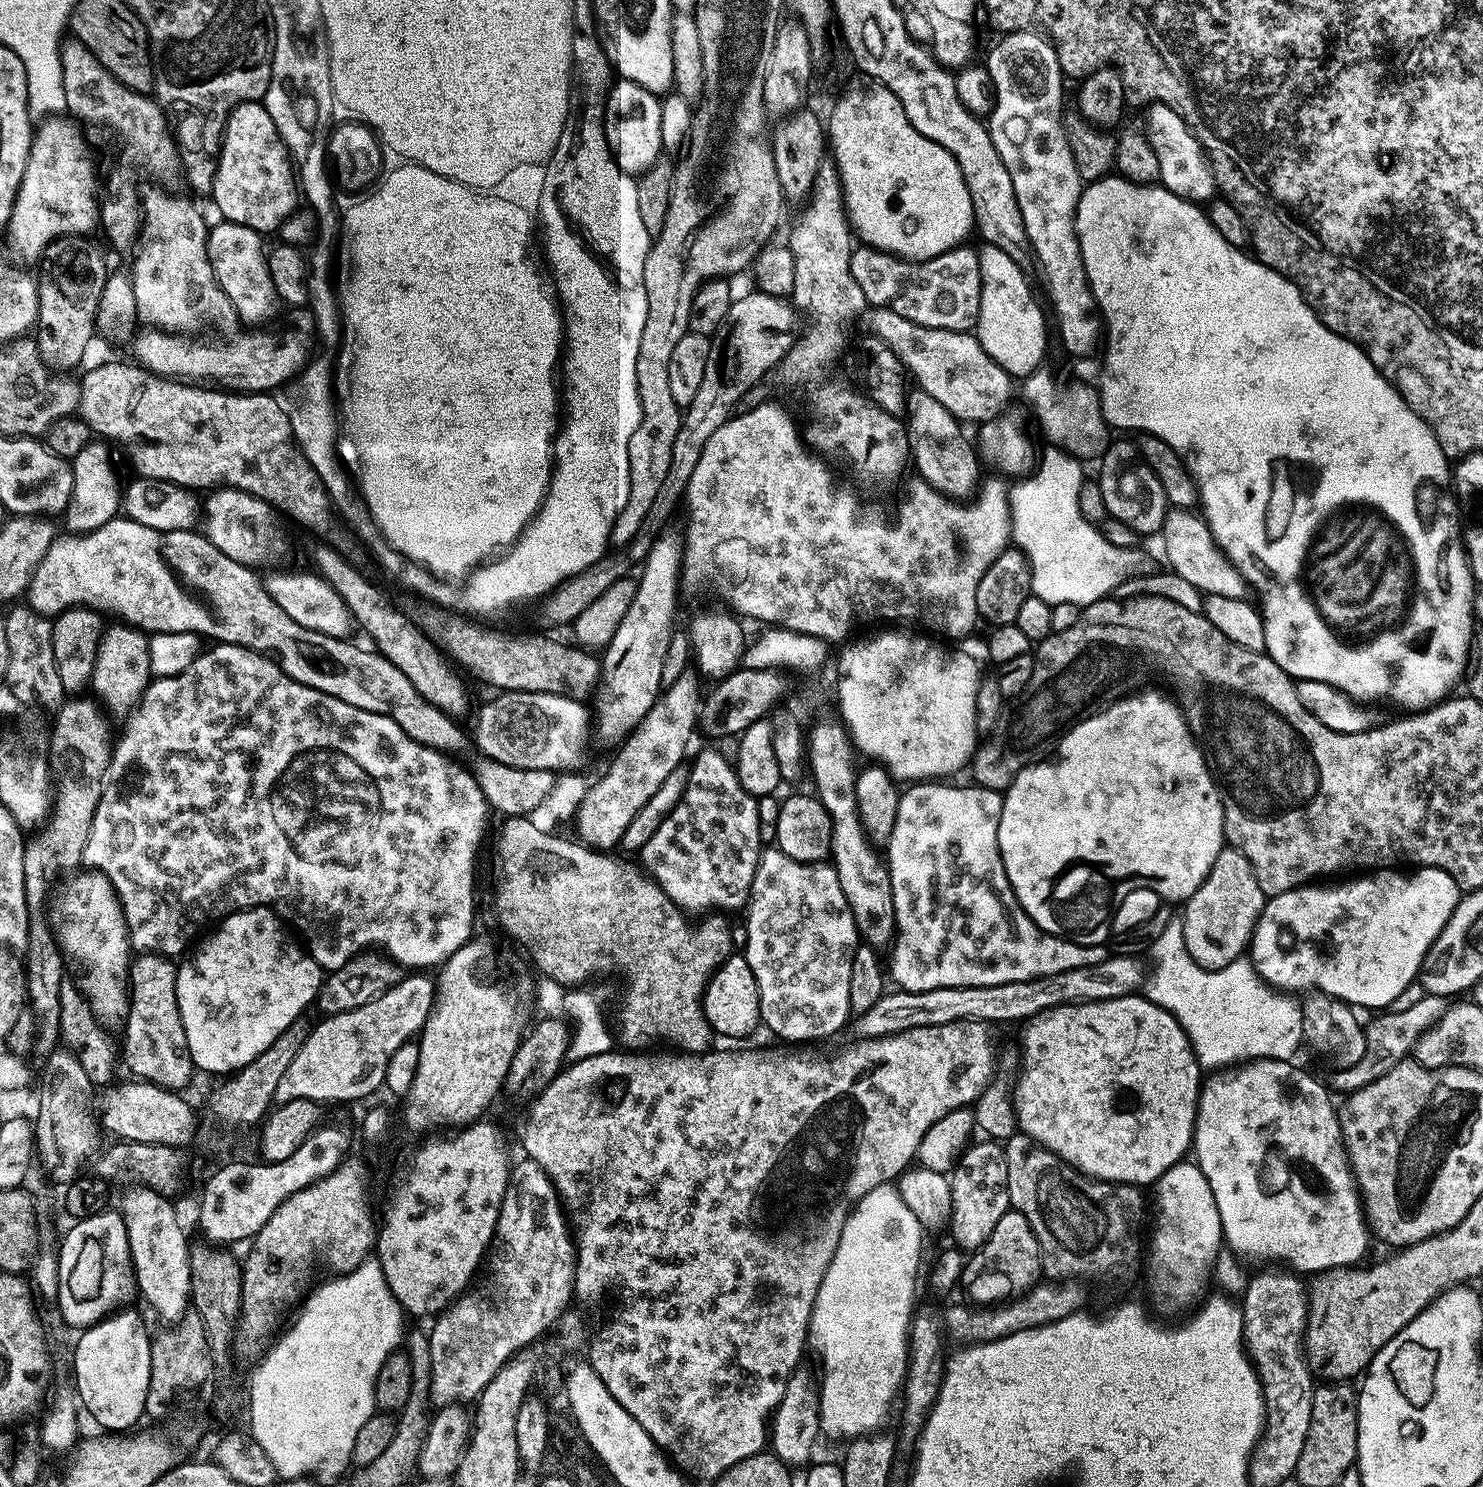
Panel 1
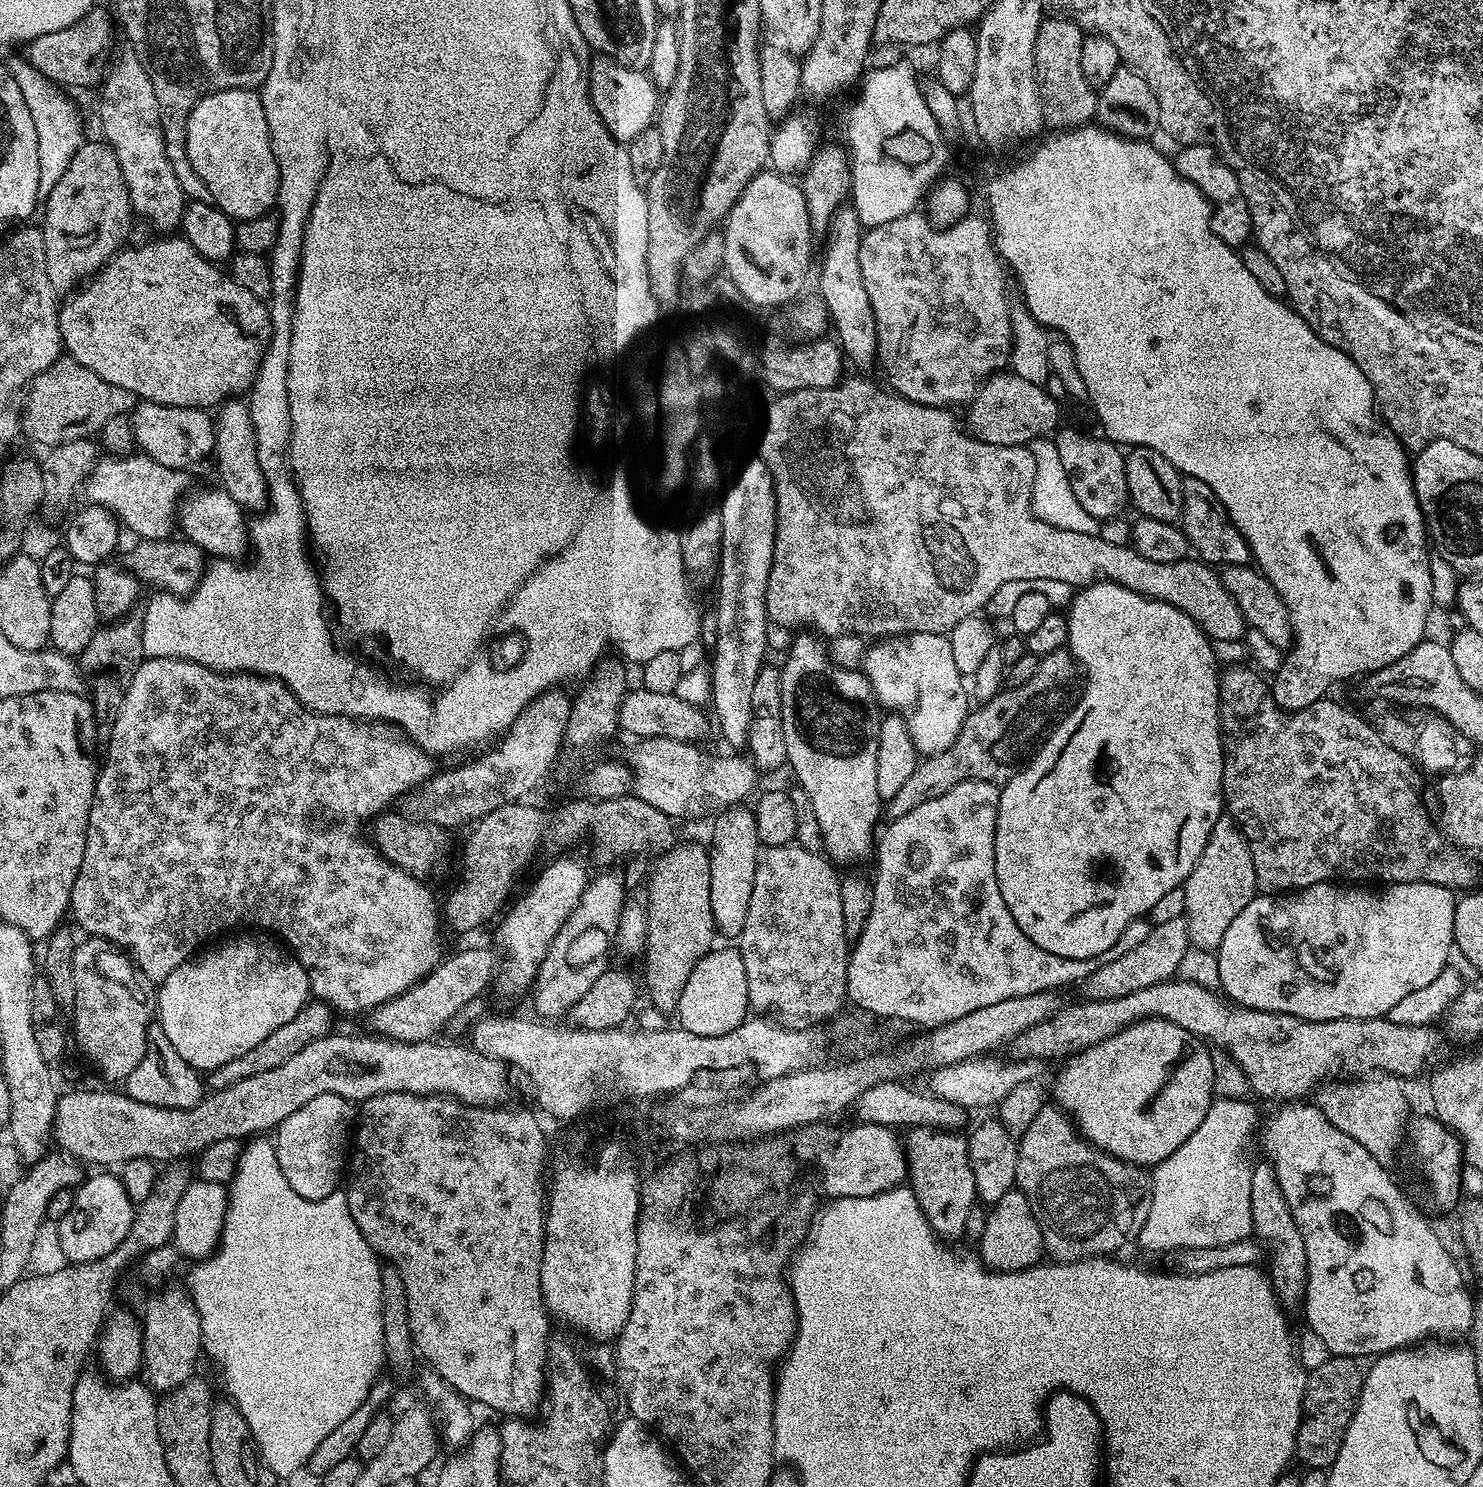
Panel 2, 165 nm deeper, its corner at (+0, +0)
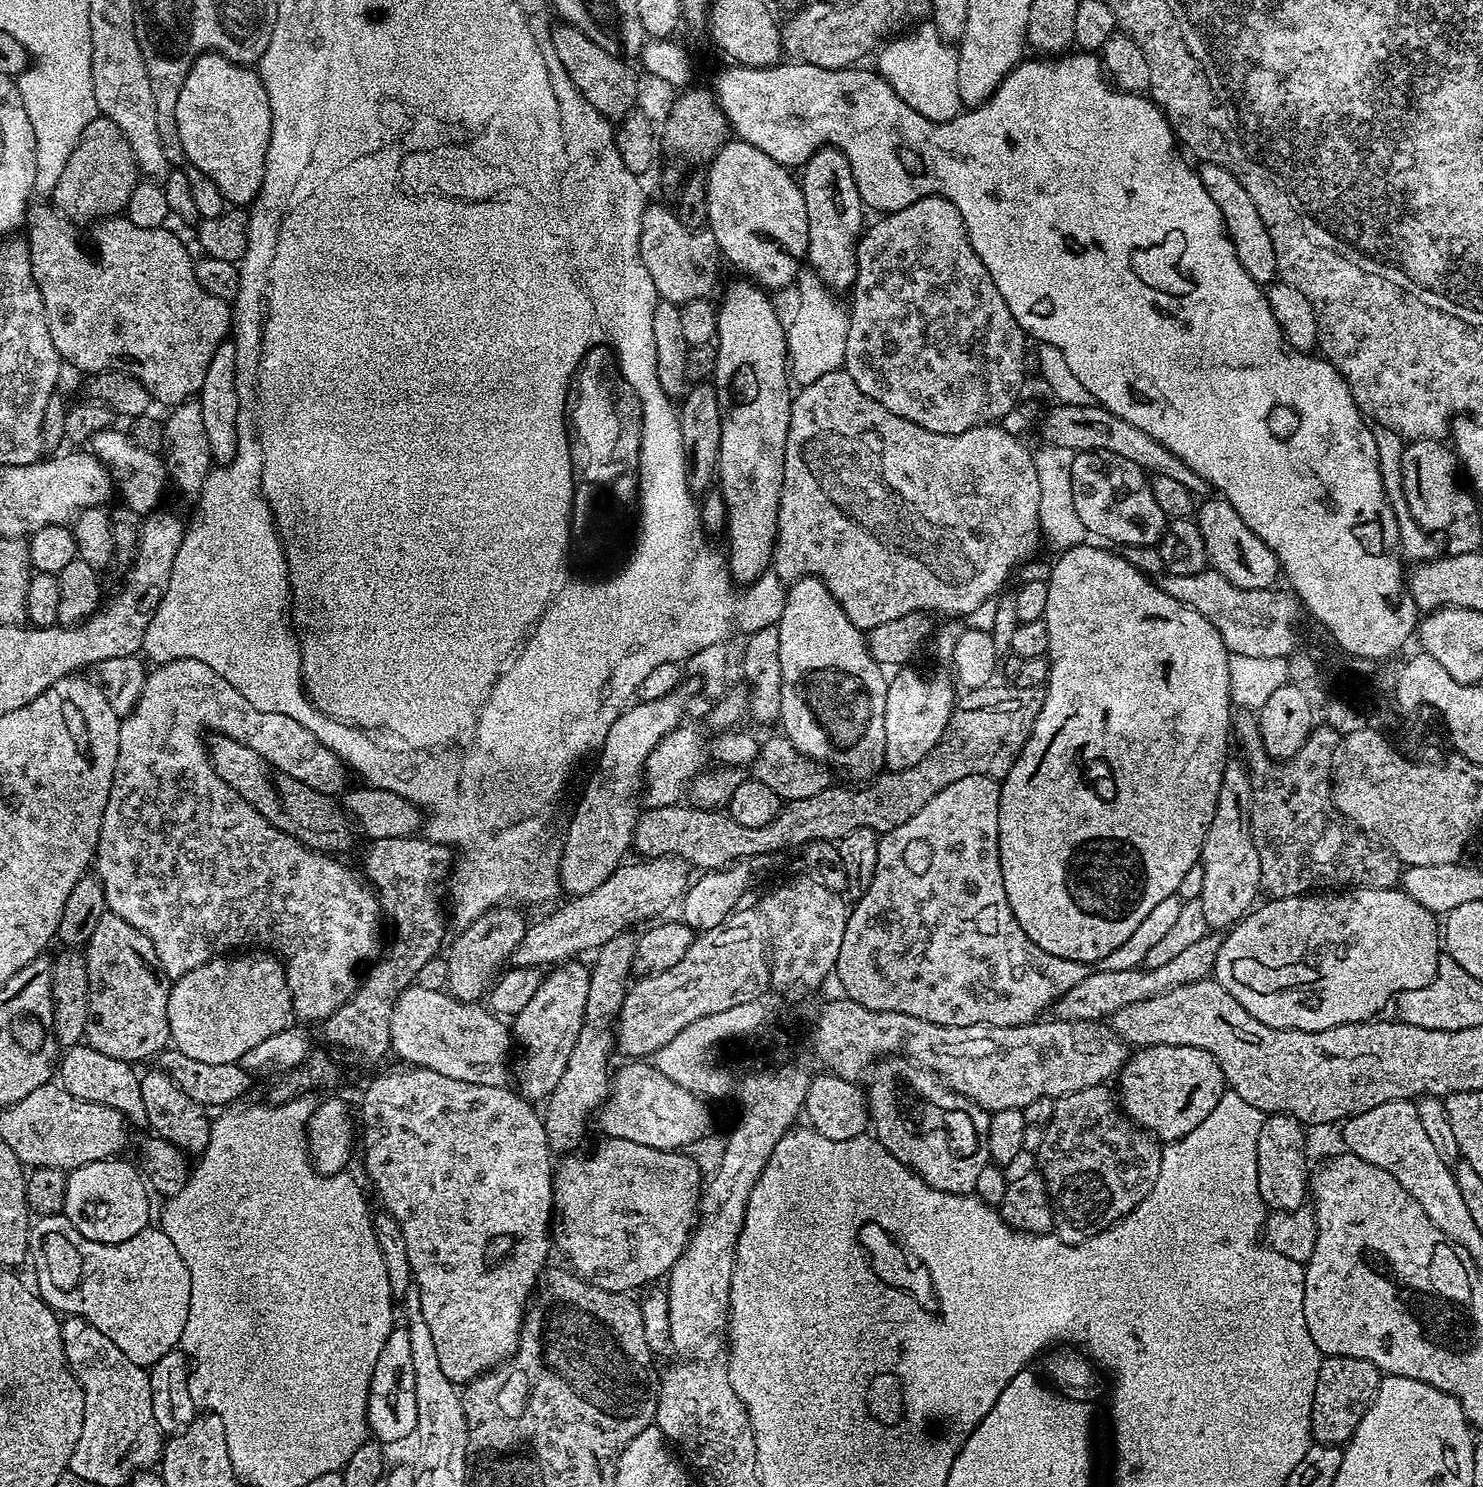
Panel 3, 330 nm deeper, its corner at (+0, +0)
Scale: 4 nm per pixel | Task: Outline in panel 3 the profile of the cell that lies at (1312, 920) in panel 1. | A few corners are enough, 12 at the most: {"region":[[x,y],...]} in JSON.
{"region":[[1399,887],[1281,896],[1214,979],[1258,1022],[1367,1022],[1442,962]]}

